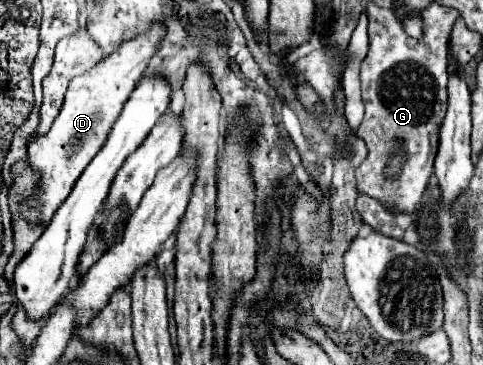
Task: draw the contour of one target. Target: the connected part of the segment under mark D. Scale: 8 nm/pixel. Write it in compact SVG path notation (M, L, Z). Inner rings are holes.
M153 25L149 31L123 43L107 59L99 61L91 71L75 77L69 83L63 107L55 117L55 121L51 123L51 129L45 135L35 137L33 141L27 143L27 155L29 155L27 161L33 173L37 175L37 183L35 183L33 195L19 201L19 211L25 219L33 223L41 223L45 227L49 225L51 217L55 215L55 209L63 205L75 181L81 177L83 169L103 147L113 127L113 121L119 117L123 103L135 89L139 77L143 75L145 67L155 55L163 35L165 35L163 25Z

